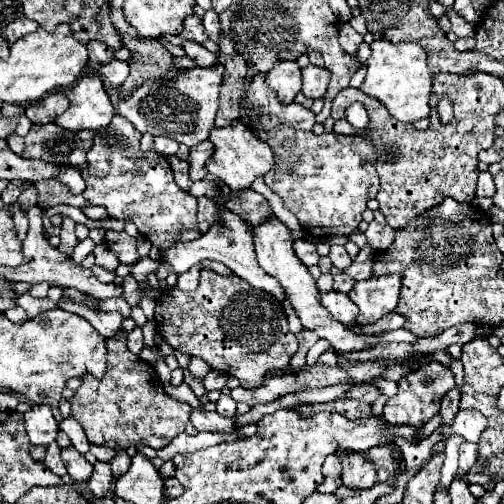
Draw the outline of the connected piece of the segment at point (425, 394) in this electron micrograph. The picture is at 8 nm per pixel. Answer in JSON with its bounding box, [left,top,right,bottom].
[384,362,454,428]

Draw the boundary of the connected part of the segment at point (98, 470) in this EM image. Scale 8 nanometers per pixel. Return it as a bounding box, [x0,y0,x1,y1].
[88,462,114,498]

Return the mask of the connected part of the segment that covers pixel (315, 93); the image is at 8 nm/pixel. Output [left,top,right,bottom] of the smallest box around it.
[302,64,330,100]

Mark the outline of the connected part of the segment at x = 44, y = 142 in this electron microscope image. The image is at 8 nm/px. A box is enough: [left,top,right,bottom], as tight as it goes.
[22,124,92,168]

